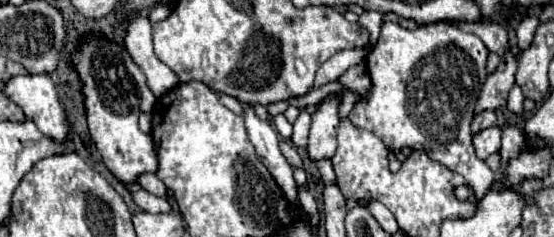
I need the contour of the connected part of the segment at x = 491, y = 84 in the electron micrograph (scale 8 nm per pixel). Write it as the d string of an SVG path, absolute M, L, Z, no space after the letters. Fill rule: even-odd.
M507 52L499 68L487 76L487 82L481 88L481 96L475 106L475 114L483 110L495 110L501 108L507 102L507 94L511 86L515 84L515 72L517 72L517 60L513 52Z

